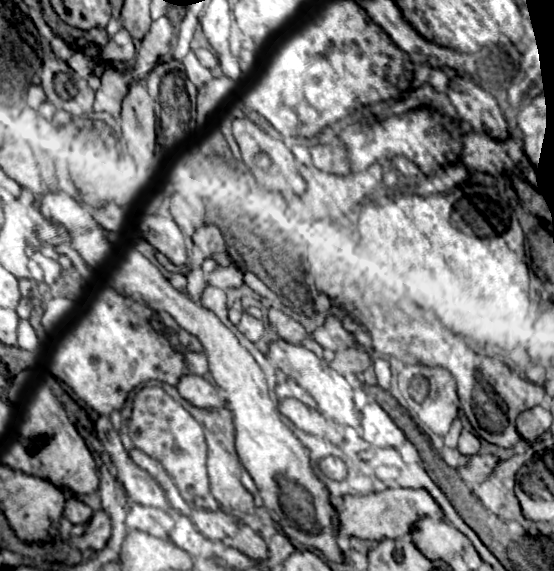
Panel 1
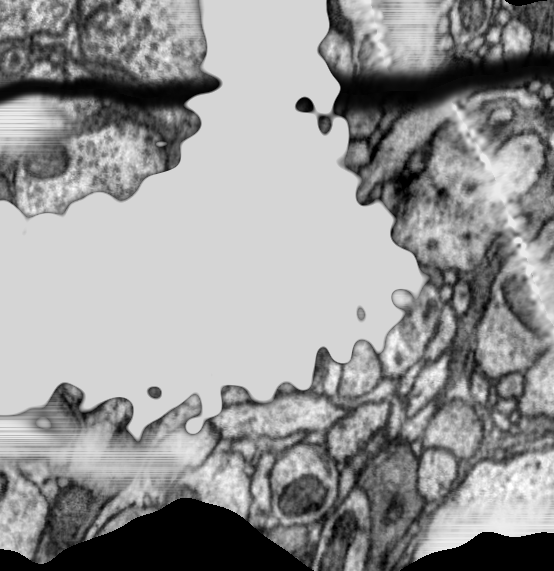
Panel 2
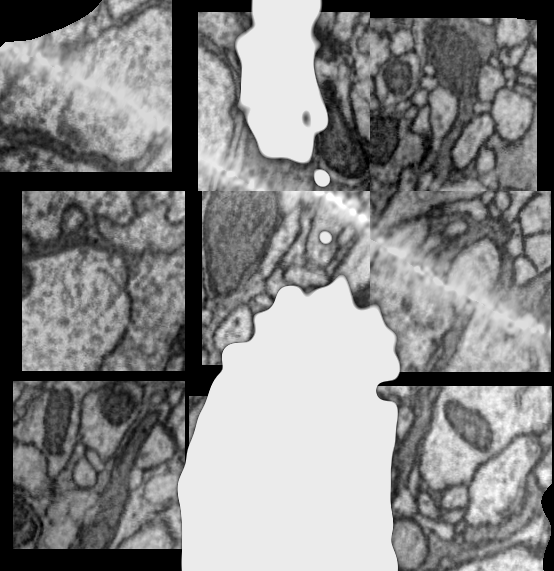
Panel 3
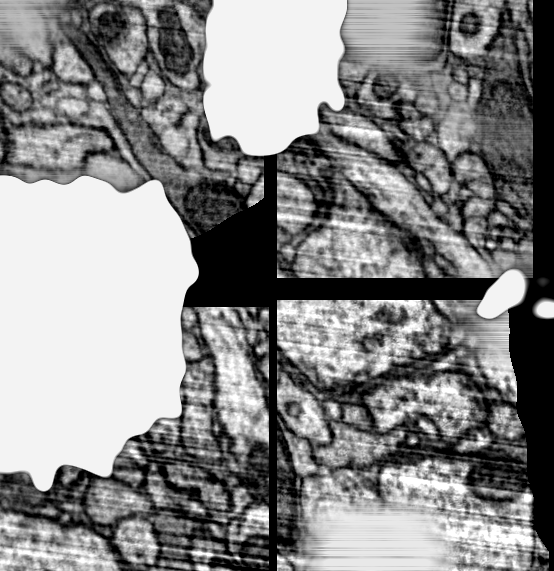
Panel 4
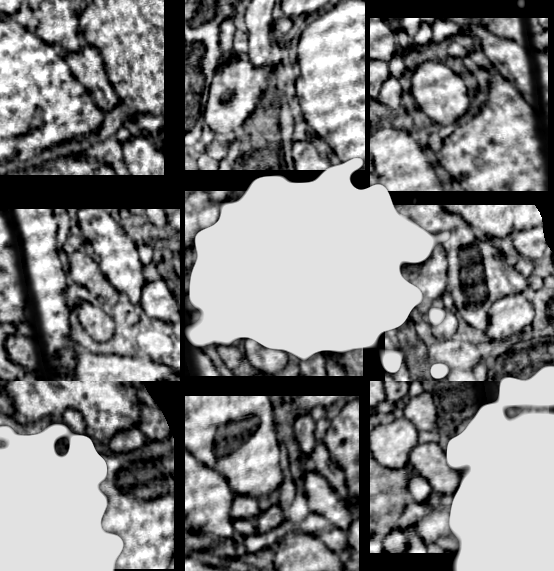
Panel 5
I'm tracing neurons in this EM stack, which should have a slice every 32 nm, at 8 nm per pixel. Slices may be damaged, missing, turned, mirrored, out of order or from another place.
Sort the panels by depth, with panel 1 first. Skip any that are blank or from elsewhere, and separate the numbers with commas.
1, 4, 5, 3, 2

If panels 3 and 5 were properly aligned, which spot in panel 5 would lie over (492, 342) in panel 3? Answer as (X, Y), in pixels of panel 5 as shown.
(400, 181)

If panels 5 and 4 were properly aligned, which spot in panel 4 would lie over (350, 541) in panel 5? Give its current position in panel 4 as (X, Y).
(151, 480)

